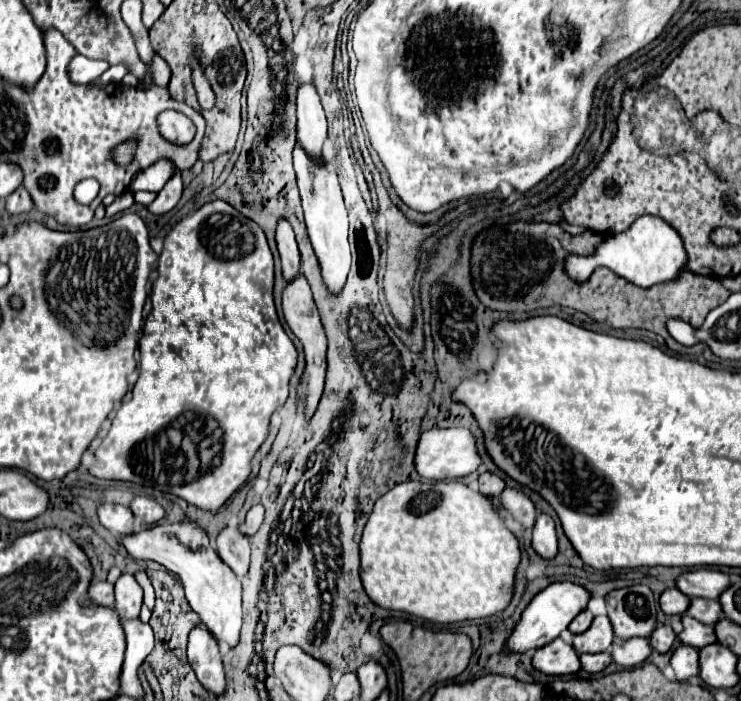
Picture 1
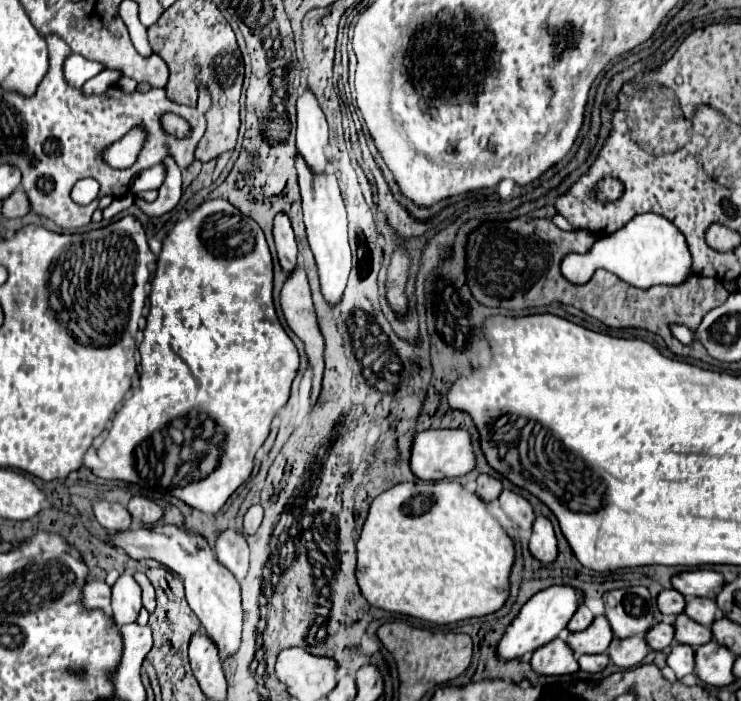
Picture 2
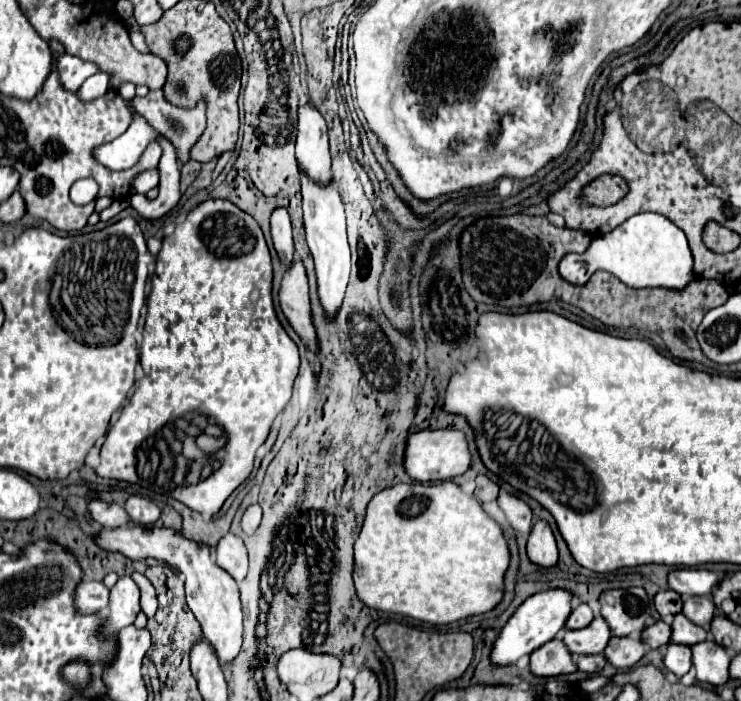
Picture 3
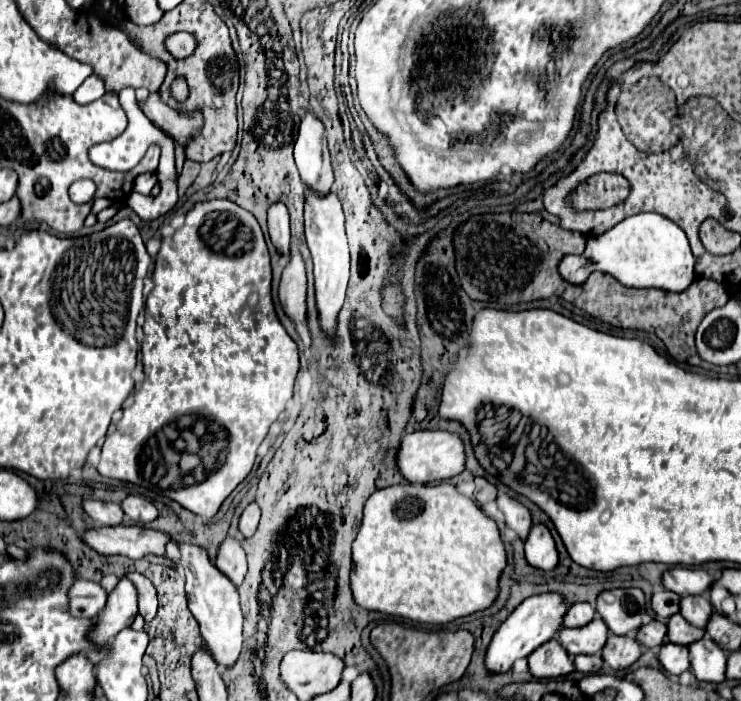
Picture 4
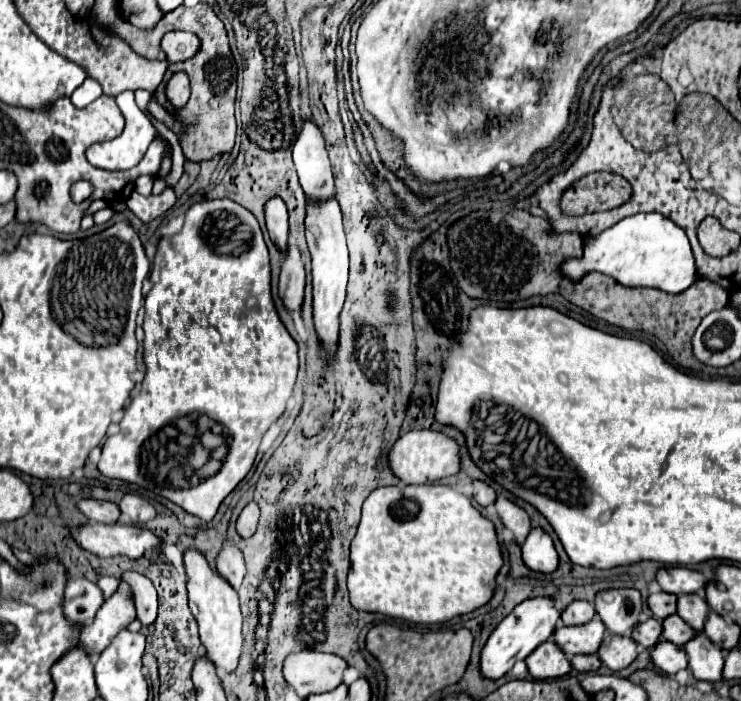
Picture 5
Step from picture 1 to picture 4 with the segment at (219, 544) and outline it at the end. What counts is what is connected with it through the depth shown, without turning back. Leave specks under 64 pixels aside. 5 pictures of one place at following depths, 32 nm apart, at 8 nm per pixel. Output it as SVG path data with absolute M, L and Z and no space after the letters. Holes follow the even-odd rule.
M226 536L218 548L216 566L236 584L240 586L246 576L246 552L240 544L240 540Z

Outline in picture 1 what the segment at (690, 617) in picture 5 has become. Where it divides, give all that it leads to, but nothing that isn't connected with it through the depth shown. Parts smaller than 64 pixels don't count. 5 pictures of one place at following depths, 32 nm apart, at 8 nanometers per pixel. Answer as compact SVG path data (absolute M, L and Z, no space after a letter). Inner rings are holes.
M692 598L690 608L688 608L688 616L700 620L702 624L714 626L718 620L722 620L722 608L718 600L704 600L704 598Z

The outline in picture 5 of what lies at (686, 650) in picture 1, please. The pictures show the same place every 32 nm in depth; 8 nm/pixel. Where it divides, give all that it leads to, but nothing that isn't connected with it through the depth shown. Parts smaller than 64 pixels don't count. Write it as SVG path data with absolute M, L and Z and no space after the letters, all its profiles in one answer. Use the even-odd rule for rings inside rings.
M664 640L654 646L652 662L658 670L662 670L664 674L670 674L670 676L688 668L688 656L686 656L684 648L676 646L672 642L664 642Z

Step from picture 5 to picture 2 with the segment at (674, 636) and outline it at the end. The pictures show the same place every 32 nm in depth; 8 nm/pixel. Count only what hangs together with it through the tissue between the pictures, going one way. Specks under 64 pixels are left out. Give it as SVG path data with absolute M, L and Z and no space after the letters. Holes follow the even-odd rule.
M680 614L676 620L676 640L680 644L688 644L688 646L700 646L712 640L712 632L710 628L696 624L694 620L690 620L686 614Z

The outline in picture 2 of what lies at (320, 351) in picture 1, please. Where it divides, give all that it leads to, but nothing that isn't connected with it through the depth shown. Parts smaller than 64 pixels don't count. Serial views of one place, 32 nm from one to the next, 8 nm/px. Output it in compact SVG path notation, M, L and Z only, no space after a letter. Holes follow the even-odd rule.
M298 266L286 278L286 284L284 284L282 294L280 294L280 304L282 304L282 312L284 312L284 318L286 318L288 326L290 326L290 330L304 342L308 364L310 364L310 370L312 370L312 398L310 400L312 400L312 404L316 404L318 394L320 394L322 374L324 374L324 336L322 336L320 326L318 326L316 310L314 310L312 296L310 296L310 286L308 286L308 280L306 280L306 274L304 274L302 266Z

